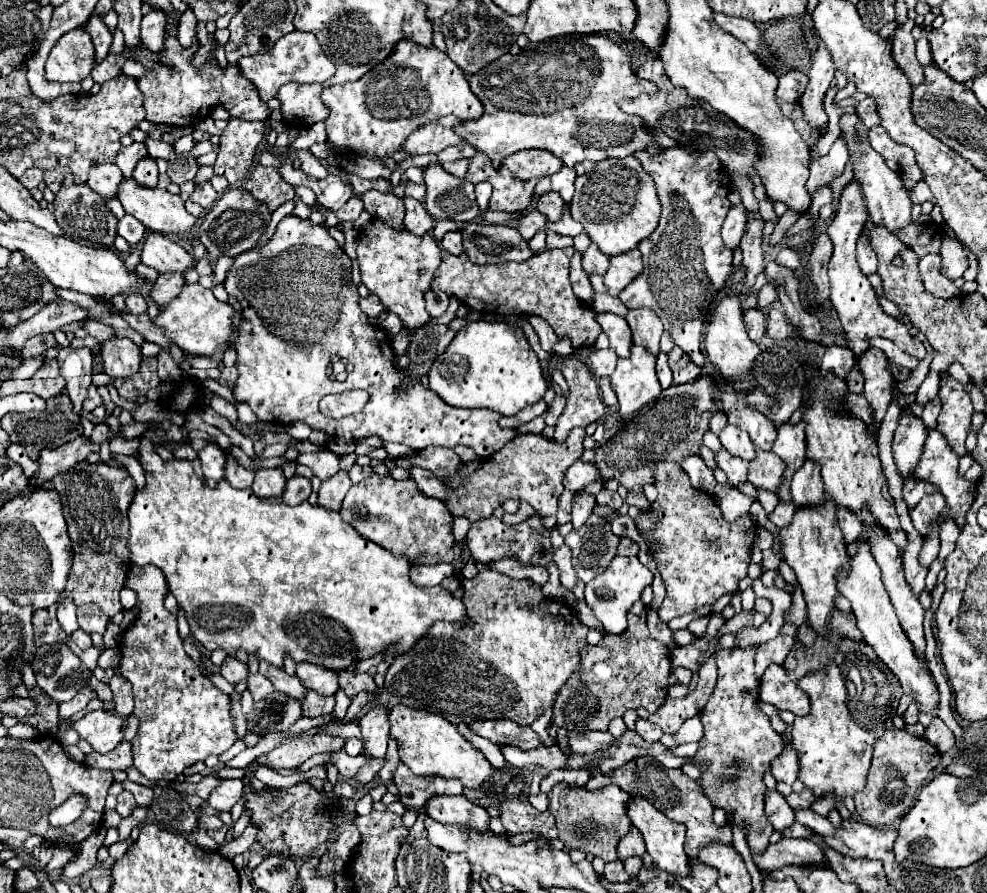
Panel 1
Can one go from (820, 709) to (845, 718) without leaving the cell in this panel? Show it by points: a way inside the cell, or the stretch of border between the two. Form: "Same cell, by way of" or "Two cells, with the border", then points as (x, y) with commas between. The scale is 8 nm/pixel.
Same cell, by way of (833, 719)

